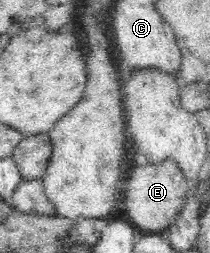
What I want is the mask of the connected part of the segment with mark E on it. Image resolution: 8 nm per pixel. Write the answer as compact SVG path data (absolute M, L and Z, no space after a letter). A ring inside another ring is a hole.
M163 158L163 161L155 162L153 165L143 166L136 162L125 177L122 194L127 213L126 220L134 228L147 233L163 232L170 227L188 196L189 181L179 165L171 158Z

